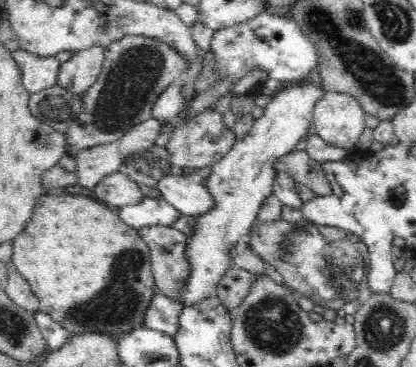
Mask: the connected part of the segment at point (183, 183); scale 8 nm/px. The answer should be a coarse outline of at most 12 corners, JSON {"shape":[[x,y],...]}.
{"shape":[[169,173],[157,187],[179,215],[199,217],[213,209],[205,183]]}

